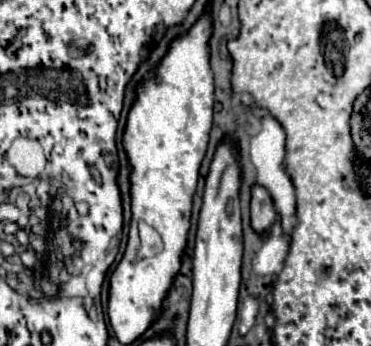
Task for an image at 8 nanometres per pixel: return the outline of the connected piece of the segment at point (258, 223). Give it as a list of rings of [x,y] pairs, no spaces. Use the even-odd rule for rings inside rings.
[[[261,185],[253,187],[253,197],[251,197],[251,227],[261,233],[261,231],[269,231],[271,225],[277,221],[275,209],[273,209],[273,199],[269,195],[269,191]]]

